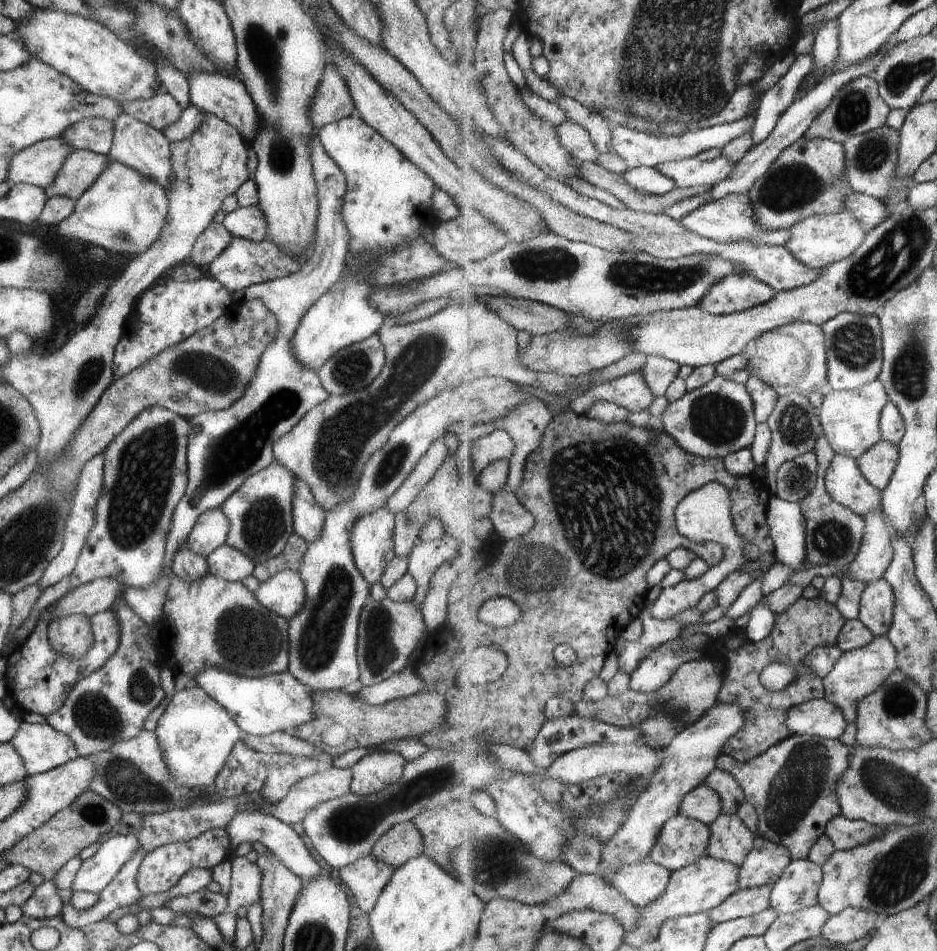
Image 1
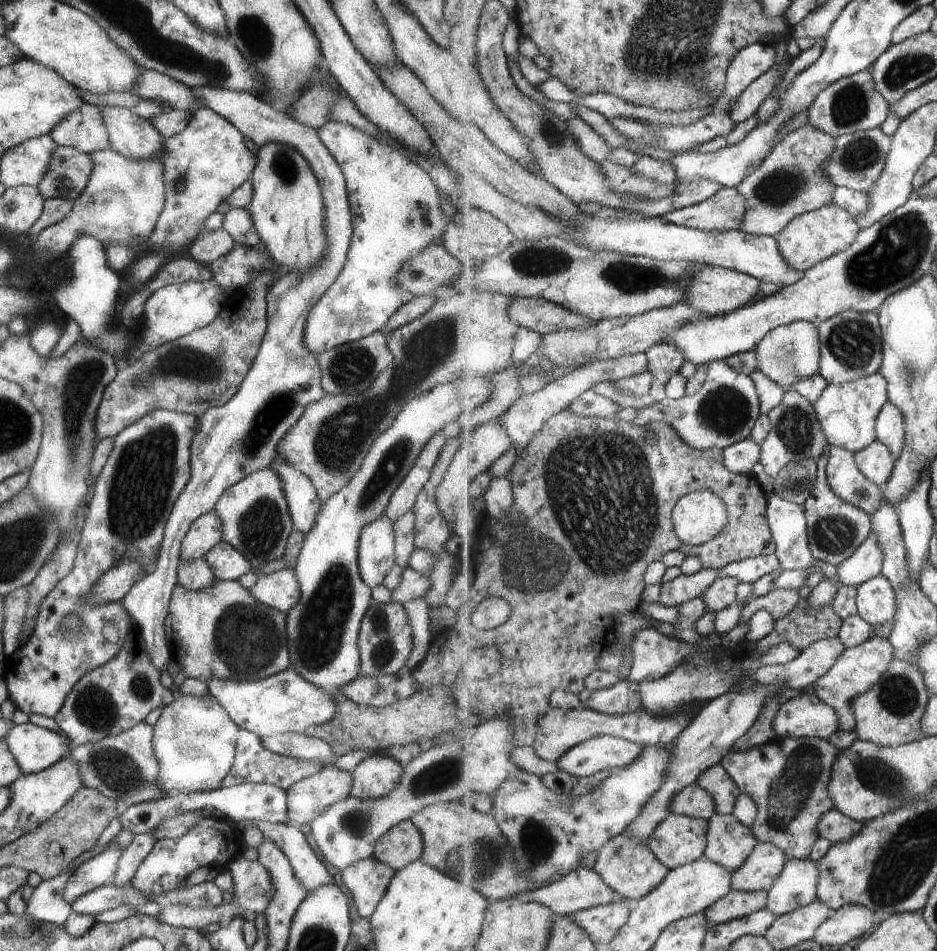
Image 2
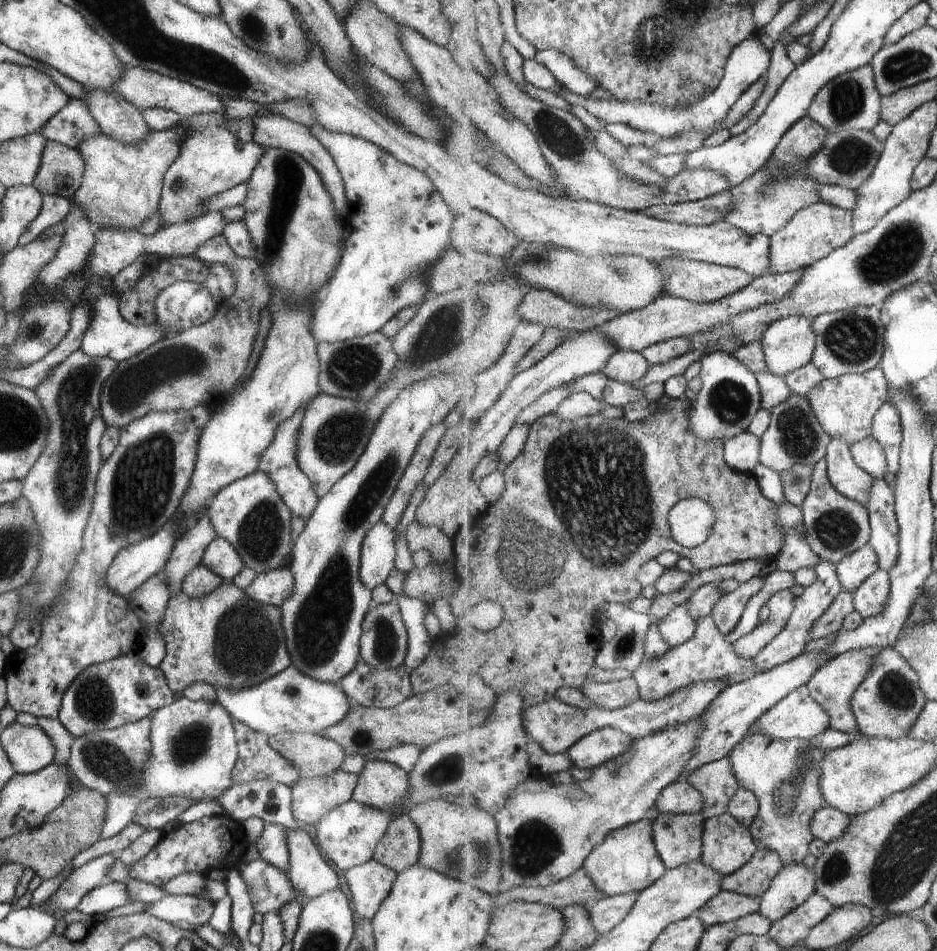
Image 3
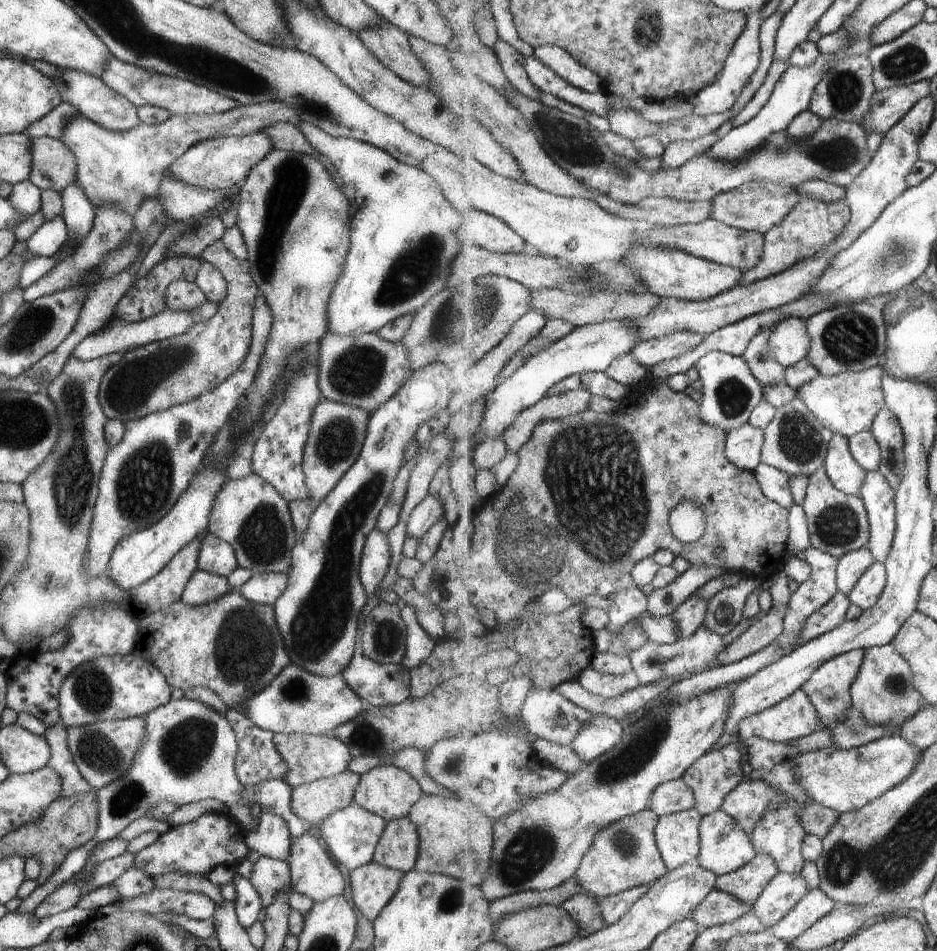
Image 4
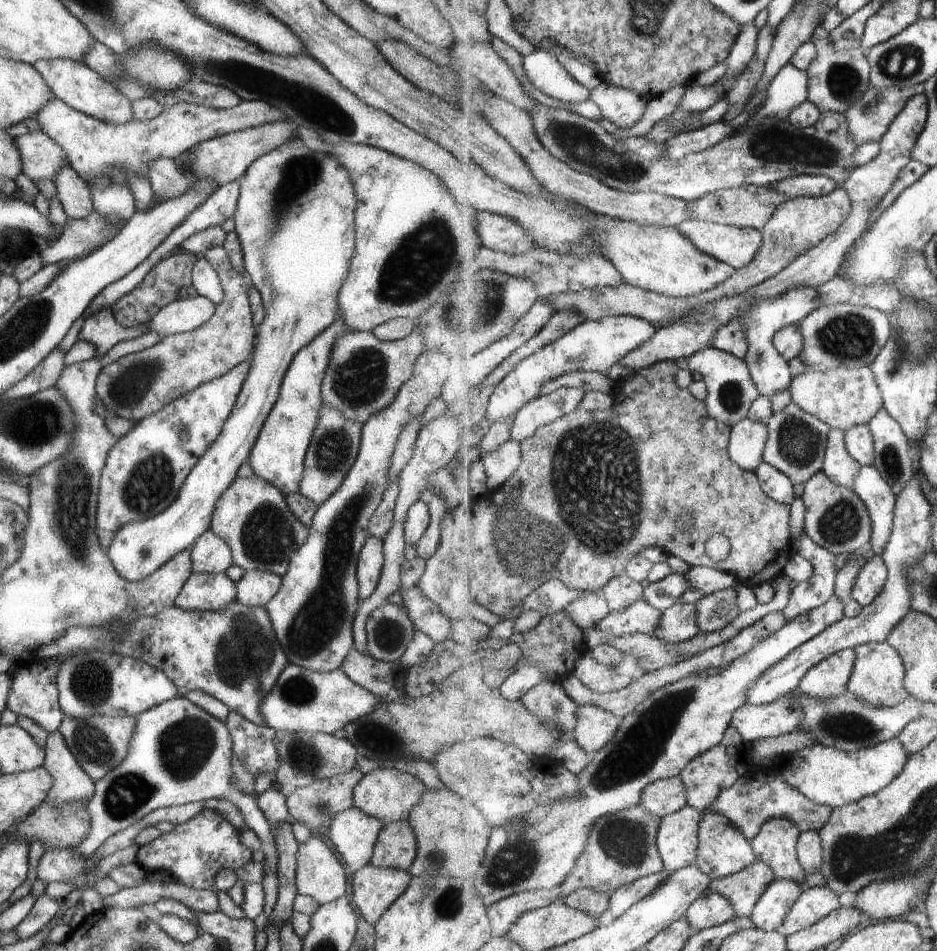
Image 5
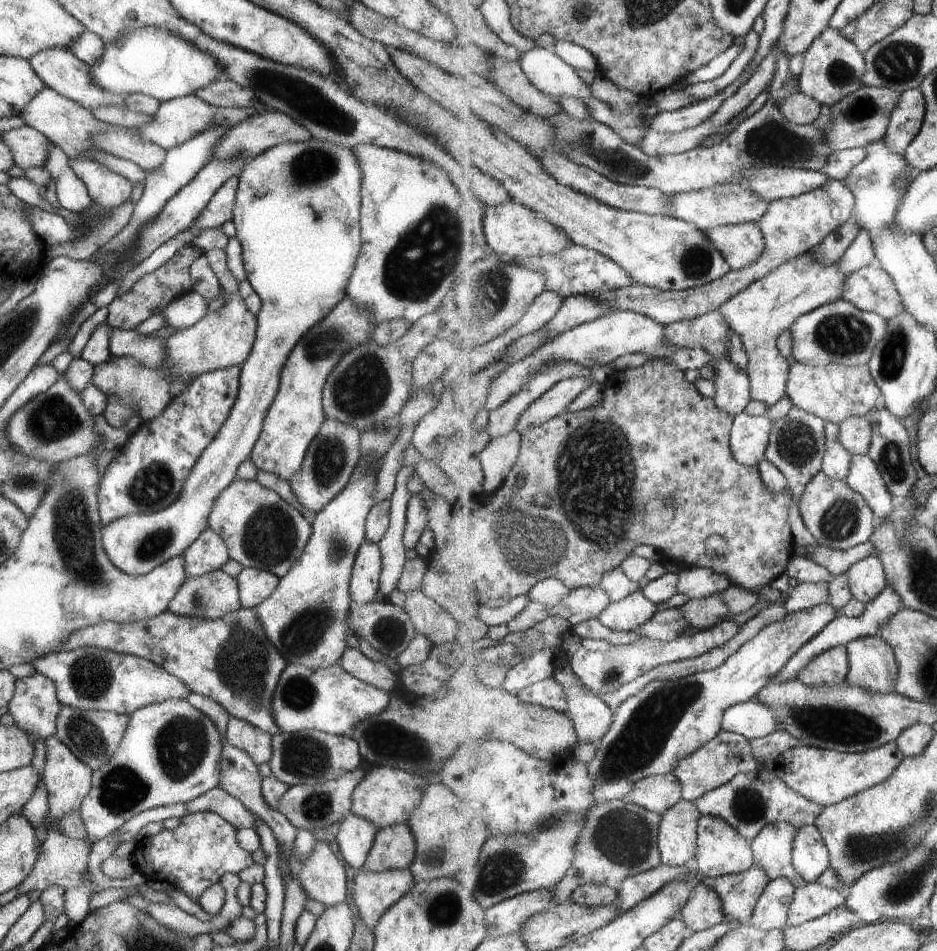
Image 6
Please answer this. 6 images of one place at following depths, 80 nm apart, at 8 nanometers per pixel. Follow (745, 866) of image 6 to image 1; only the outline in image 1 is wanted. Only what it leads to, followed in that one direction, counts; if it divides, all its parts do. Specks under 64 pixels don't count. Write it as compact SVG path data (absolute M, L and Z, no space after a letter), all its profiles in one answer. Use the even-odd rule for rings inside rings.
M722 813L711 825L708 857L741 867L753 851L757 836L737 814Z

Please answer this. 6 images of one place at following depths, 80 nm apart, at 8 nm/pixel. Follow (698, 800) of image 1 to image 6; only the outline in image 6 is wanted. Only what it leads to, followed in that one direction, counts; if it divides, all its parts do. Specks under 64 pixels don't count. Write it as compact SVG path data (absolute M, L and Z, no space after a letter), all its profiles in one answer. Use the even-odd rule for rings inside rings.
M652 775L635 784L629 794L629 801L647 808L656 814L665 814L669 808L677 806L683 799L683 788L679 780L671 775Z

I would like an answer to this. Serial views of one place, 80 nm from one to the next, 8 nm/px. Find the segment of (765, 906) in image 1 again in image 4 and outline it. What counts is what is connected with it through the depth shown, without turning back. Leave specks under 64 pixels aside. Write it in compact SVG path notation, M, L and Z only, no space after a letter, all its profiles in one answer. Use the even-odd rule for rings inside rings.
M716 889L711 892L695 910L692 919L702 928L712 928L718 925L734 922L748 913L754 906L749 906L735 896Z

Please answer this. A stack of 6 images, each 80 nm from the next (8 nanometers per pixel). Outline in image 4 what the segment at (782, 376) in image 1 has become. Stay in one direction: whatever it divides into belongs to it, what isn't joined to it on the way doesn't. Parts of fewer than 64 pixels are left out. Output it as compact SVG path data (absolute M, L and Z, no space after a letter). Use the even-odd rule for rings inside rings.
M798 317L784 319L773 328L773 334L769 338L769 348L777 358L777 362L789 368L799 364L803 358L808 359L811 336L803 319Z

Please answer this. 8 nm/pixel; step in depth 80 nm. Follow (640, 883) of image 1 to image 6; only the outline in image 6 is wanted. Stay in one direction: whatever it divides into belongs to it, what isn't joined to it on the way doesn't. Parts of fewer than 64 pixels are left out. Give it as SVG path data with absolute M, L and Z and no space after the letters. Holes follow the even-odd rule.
M611 800L591 808L585 819L585 828L575 844L573 866L560 883L555 902L572 899L573 892L583 884L606 885L619 890L621 882L662 864L658 834L663 816L650 812L631 801Z

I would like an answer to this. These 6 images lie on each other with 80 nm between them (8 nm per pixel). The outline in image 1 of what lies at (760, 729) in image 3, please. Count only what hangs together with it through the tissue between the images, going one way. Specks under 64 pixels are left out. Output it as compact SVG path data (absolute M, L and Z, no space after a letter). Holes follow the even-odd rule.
M825 698L809 700L789 710L785 724L792 735L815 735L827 739L841 738L848 725L841 708Z

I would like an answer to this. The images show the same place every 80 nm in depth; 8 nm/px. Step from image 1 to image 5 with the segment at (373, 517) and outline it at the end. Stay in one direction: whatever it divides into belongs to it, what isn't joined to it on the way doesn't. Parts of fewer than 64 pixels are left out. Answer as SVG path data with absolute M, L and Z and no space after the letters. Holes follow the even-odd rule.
M368 536L359 550L355 566L357 582L357 600L367 598L378 584L381 568L383 567L383 552L381 540Z

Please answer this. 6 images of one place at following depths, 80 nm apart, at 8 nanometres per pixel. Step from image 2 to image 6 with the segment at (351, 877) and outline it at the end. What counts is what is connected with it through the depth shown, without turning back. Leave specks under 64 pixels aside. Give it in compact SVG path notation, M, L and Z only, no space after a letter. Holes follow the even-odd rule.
M408 869L381 872L359 872L353 880L353 904L361 922L373 929L377 920L414 884Z

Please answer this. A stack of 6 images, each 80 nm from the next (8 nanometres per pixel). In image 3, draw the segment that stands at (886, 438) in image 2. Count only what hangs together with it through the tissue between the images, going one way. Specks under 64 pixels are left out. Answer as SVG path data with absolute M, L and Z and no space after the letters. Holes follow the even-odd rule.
M886 403L876 415L873 424L873 436L885 450L888 461L888 472L885 480L894 486L902 466L902 445L904 444L904 429L897 408Z

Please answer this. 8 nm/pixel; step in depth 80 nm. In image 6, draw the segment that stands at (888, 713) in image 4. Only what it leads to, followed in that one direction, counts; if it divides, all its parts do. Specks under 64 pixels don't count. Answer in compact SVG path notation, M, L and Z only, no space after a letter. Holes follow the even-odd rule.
M867 636L849 642L849 675L847 683L869 692L896 692L899 662L893 648L880 636Z

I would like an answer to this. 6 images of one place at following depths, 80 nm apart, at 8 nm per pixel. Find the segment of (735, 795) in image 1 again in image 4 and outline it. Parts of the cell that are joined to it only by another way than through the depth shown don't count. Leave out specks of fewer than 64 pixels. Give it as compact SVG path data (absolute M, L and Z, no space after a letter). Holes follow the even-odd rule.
M737 736L737 740L733 740L731 744L727 744L721 750L713 750L704 755L688 772L685 772L683 780L685 784L693 790L695 794L695 809L701 814L701 817L713 814L713 812L721 811L721 806L725 802L725 796L728 796L742 781L743 774L743 754L741 754L741 744L744 739Z

